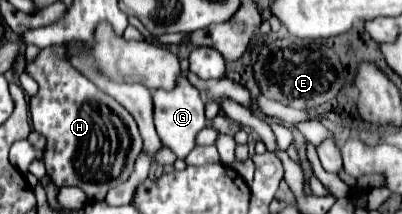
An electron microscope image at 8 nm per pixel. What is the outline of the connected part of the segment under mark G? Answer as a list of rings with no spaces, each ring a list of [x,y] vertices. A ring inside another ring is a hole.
[[[186,78],[178,80],[178,86],[170,92],[156,90],[154,92],[154,124],[156,132],[164,146],[168,146],[176,156],[188,156],[188,152],[196,146],[198,132],[206,126],[204,102],[200,98],[198,88],[194,88]]]

